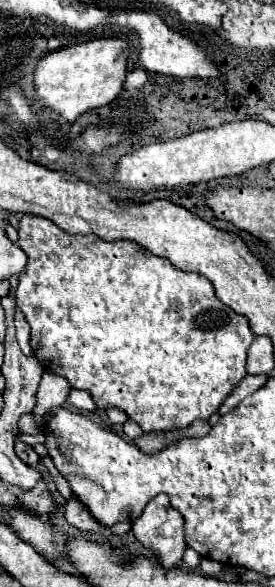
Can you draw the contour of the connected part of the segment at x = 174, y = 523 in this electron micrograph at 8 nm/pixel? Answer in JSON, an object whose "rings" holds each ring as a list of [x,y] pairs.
{"rings":[[[160,493],[146,505],[140,519],[132,523],[132,533],[160,559],[164,569],[174,569],[180,565],[186,547],[184,519],[170,505],[168,495]]]}

